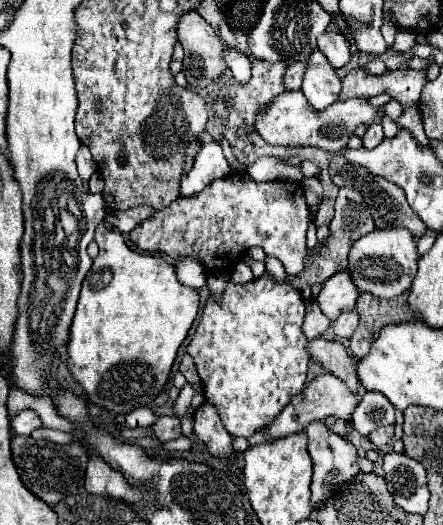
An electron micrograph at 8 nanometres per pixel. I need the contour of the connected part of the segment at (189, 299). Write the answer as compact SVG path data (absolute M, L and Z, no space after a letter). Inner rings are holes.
M105 221L97 225L95 241L99 245L99 255L93 259L93 267L81 287L67 347L67 367L73 379L89 395L91 403L119 415L127 415L131 409L147 407L165 389L173 361L177 357L177 349L185 341L199 313L201 297L197 289L179 283L175 267L165 257L133 251L125 243L123 235L107 227Z

